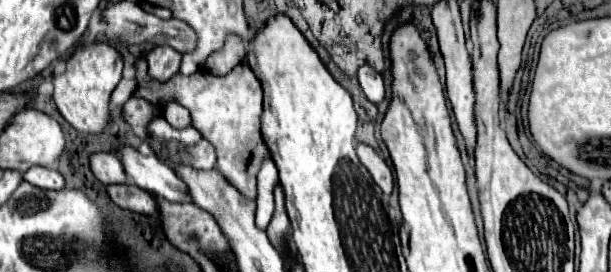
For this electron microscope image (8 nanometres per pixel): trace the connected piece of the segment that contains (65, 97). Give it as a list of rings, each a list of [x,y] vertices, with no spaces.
[[[107,42],[91,44],[89,48],[77,50],[67,60],[67,70],[59,76],[53,76],[55,92],[53,100],[61,116],[79,132],[89,136],[101,136],[111,124],[111,94],[117,88],[123,72],[121,54]]]

